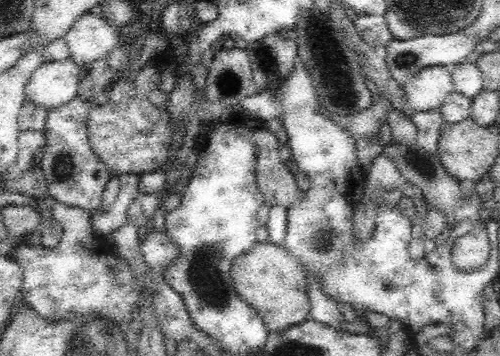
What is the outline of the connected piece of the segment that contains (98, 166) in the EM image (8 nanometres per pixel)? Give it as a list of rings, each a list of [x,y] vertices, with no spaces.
[[[77,95],[58,107],[47,109],[47,118],[43,130],[45,147],[41,150],[44,159],[40,163],[50,197],[57,203],[78,207],[93,213],[101,210],[103,193],[111,179],[111,172],[101,163],[88,140],[88,115],[94,102],[80,99]]]

